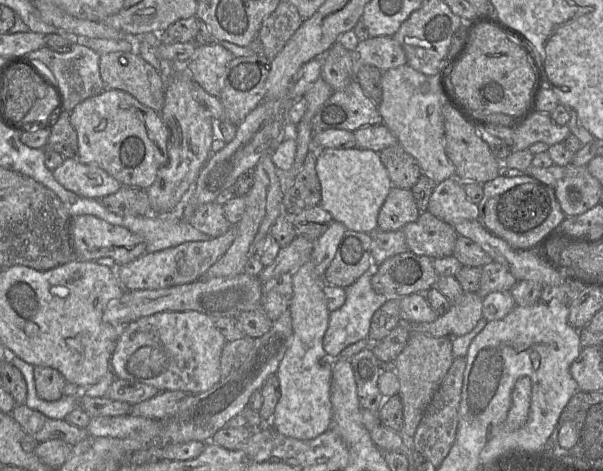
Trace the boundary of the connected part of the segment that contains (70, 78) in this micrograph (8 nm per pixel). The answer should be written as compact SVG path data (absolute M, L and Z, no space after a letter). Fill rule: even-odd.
M80 40L78 44L73 44L73 47L65 53L58 53L44 46L28 54L30 58L44 64L51 71L63 94L64 110L69 113L80 102L106 90L100 76L100 55L101 54L96 51L83 45L82 40Z

